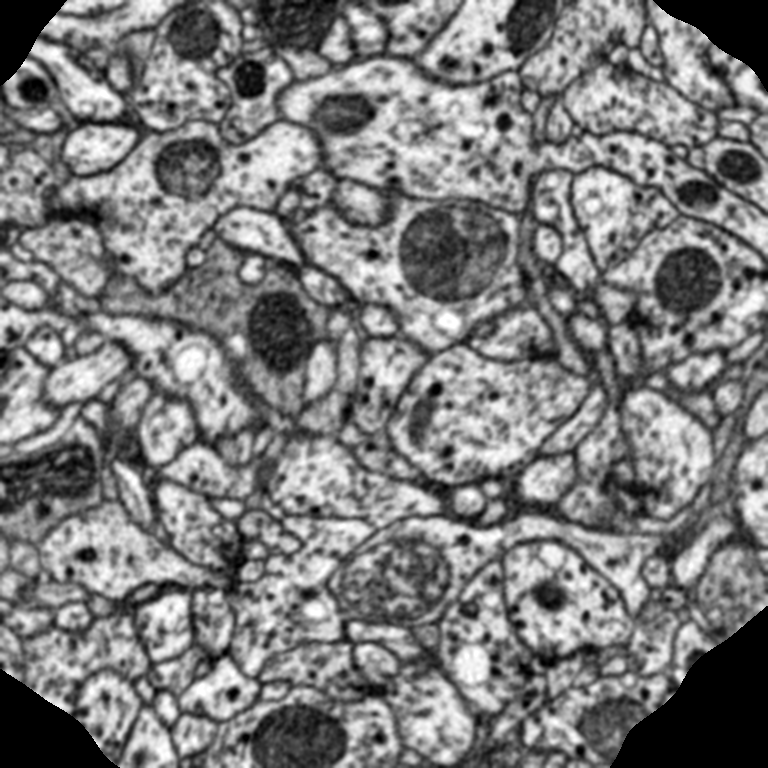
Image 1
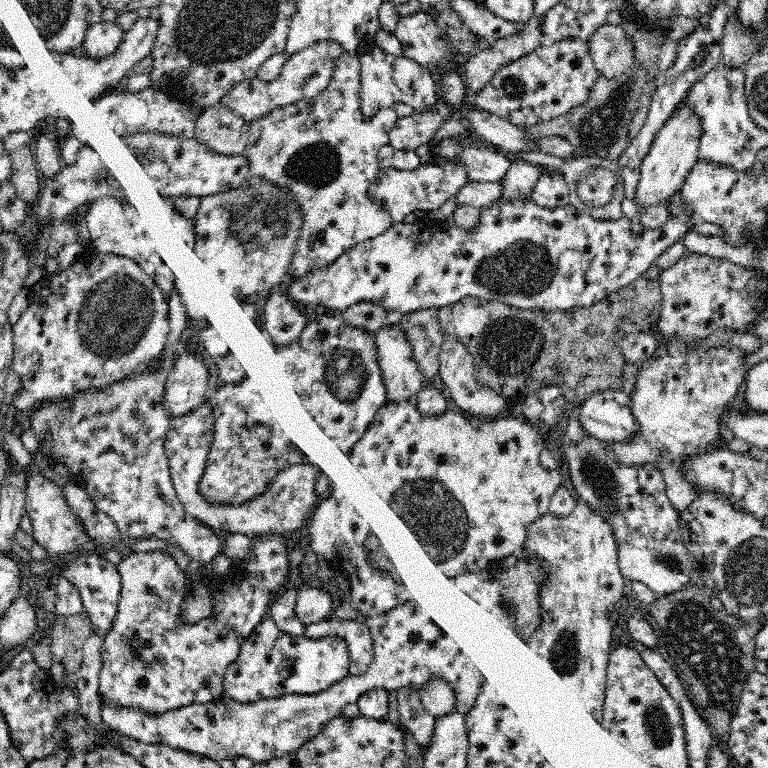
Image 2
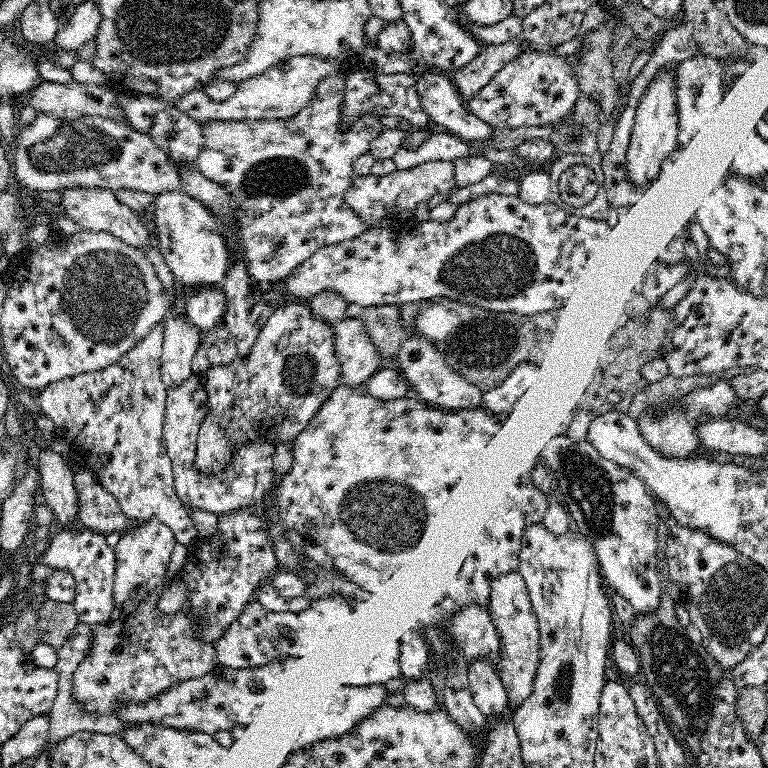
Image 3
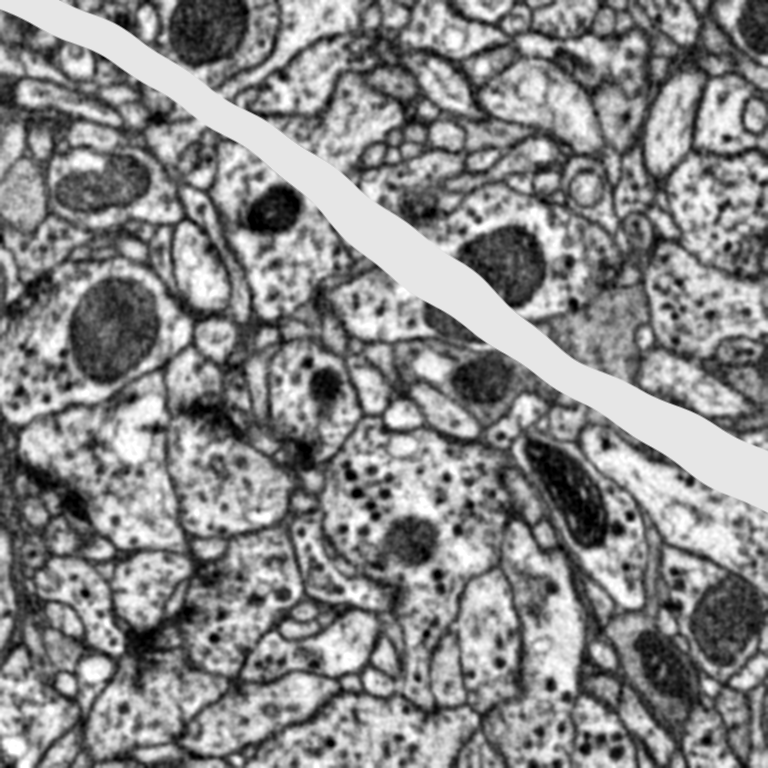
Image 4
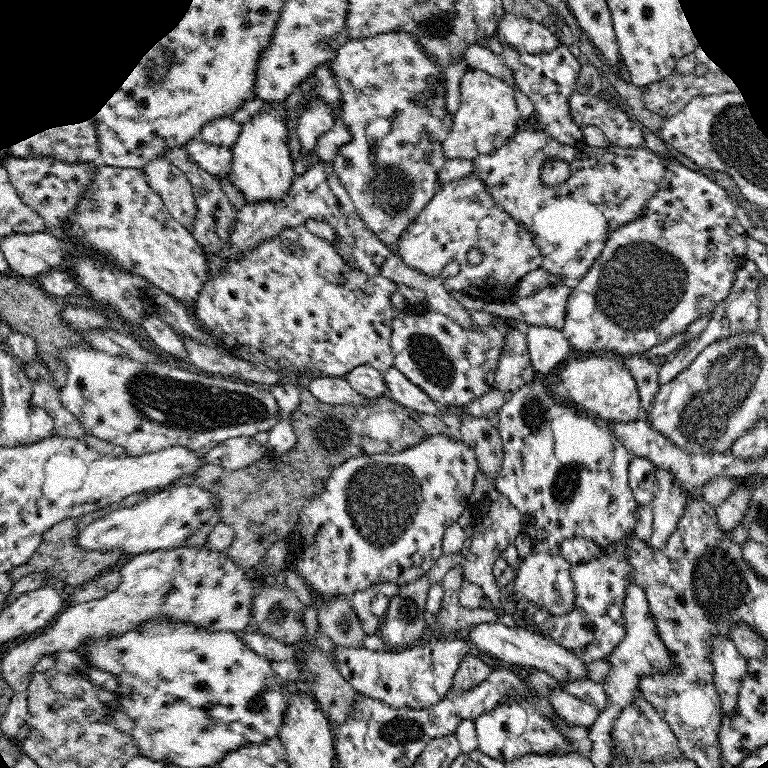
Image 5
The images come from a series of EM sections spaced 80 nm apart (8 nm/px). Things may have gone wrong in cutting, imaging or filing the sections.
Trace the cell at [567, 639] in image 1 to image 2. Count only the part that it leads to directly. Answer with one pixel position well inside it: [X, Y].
[103, 319]

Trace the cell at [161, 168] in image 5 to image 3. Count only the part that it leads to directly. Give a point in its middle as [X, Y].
[490, 696]

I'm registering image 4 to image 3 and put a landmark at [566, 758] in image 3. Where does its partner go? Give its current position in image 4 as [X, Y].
[538, 759]

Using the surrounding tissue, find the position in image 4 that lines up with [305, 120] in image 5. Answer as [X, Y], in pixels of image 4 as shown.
[299, 642]

